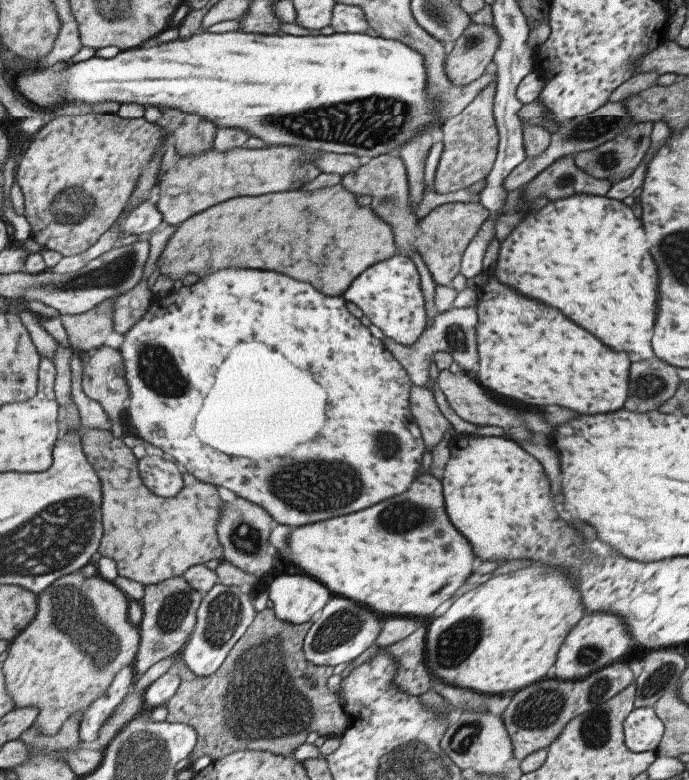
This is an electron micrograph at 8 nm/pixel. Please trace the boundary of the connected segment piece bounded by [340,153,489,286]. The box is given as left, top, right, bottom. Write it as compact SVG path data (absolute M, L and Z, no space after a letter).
M389 153L366 160L360 168L342 176L340 184L352 194L372 196L369 207L392 227L396 246L416 250L437 285L451 286L454 277L460 274L466 247L489 217L489 210L479 202L451 202L436 206L419 222L409 197L410 187L405 164Z

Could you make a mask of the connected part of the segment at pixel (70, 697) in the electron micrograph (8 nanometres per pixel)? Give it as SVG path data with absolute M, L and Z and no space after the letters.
M80 570L74 571L55 580L38 594L38 598L38 610L33 621L10 642L3 671L7 693L16 708L38 707L39 713L33 725L45 735L55 735L74 713L82 718L89 704L105 694L114 675L135 662L140 633L138 624L129 620L126 595L99 575L85 577Z

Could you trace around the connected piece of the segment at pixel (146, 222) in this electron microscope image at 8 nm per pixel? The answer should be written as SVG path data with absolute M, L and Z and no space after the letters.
M148 198L134 207L121 228L124 235L141 235L148 237L155 228L163 221L163 214L156 206L155 198Z

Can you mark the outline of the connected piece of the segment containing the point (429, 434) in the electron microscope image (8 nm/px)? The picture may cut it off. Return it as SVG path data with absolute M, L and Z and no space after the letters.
M413 384L408 402L413 422L420 428L425 448L431 452L436 444L440 444L444 434L454 427L438 409L431 390Z

